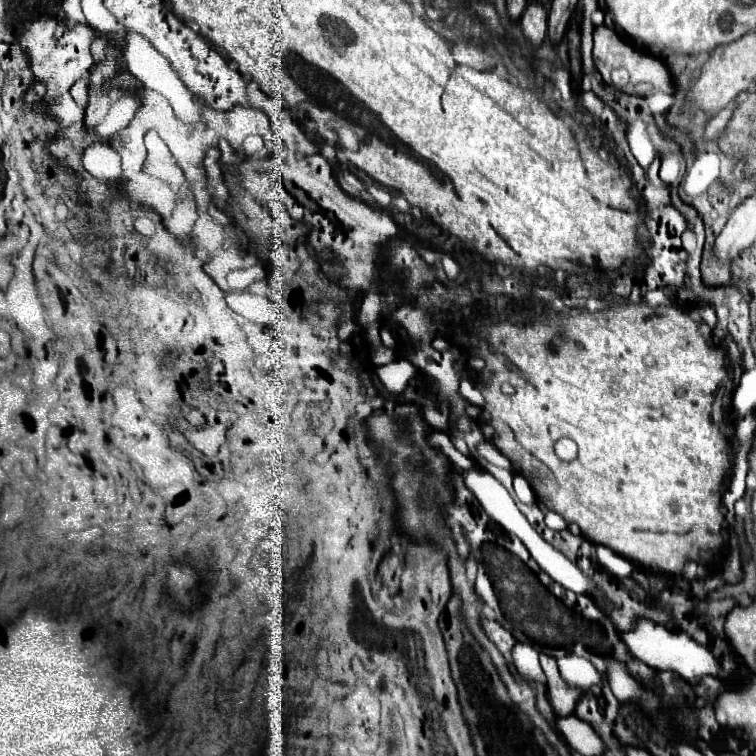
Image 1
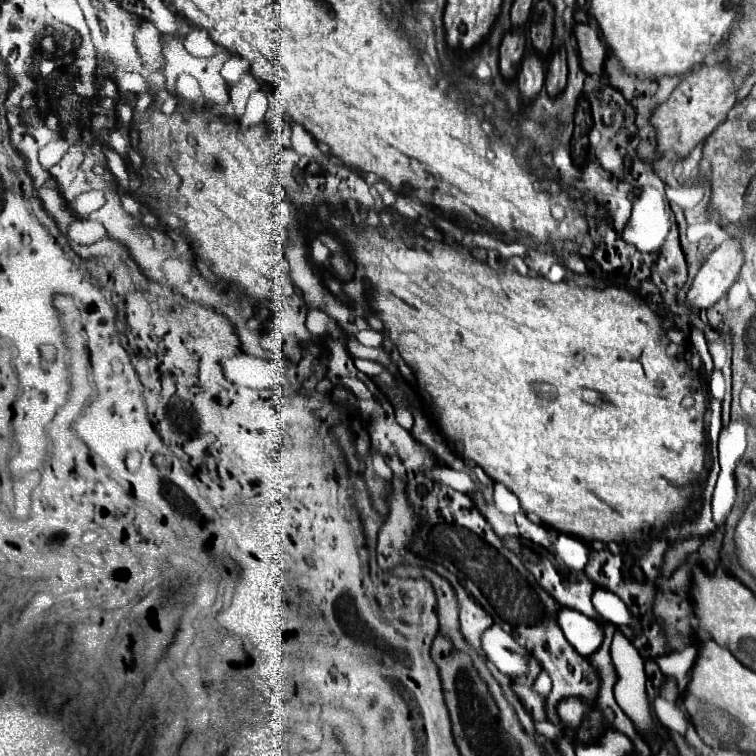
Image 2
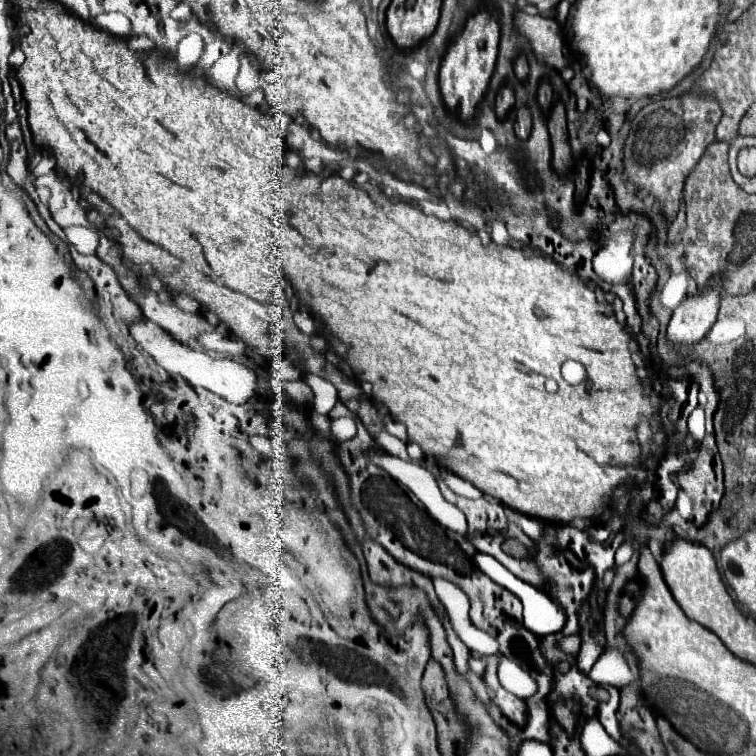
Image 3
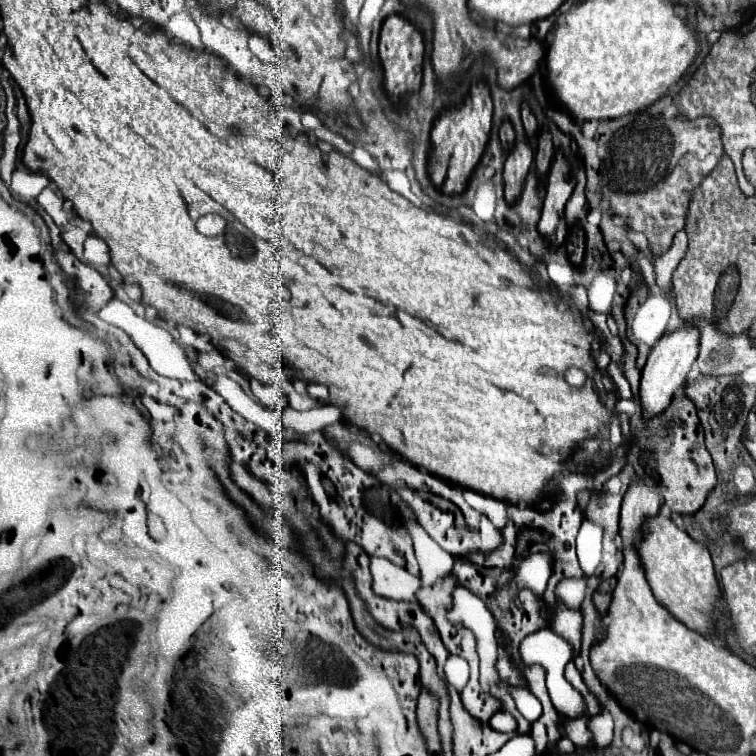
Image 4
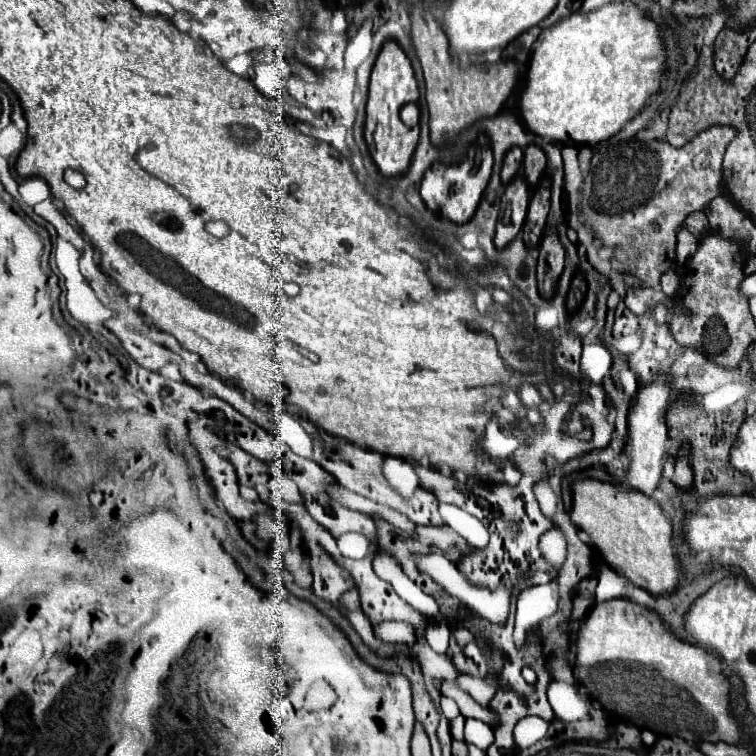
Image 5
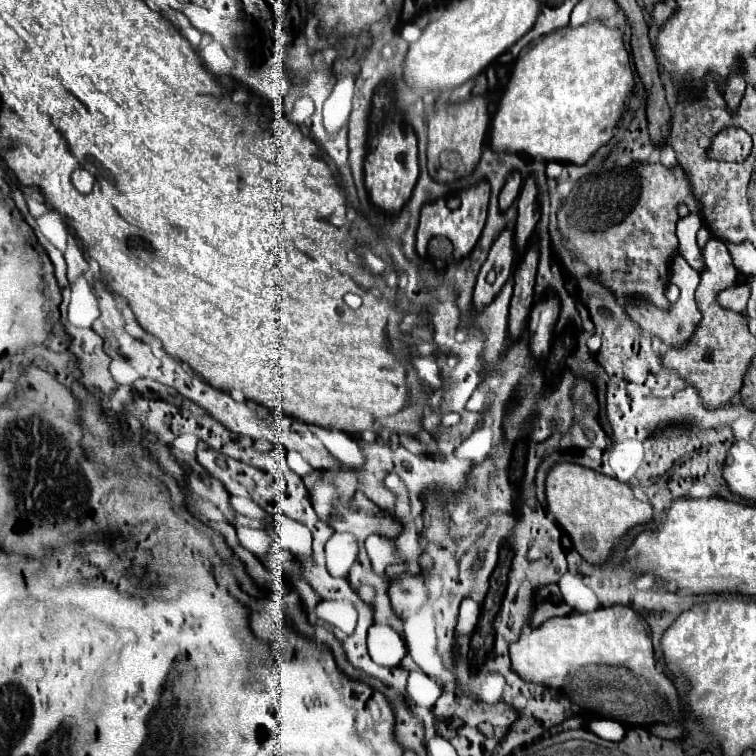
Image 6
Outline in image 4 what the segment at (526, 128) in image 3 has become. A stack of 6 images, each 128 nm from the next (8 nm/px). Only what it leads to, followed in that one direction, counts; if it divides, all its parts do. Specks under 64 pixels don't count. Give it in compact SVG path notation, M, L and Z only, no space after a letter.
M516 140L514 148L508 154L506 166L504 166L504 180L506 180L506 200L516 202L522 190L522 184L526 180L528 170L534 162L534 148L528 140Z

